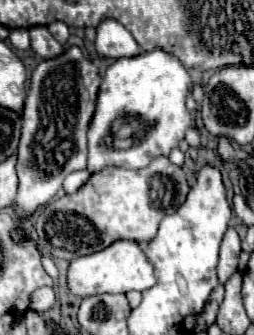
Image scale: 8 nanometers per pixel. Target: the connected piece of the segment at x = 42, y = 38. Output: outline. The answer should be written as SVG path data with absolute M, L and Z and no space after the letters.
M44 25L38 27L30 27L30 39L32 39L32 51L42 57L42 59L50 59L50 55L58 55L58 51L62 51L62 45L50 35L50 31Z

